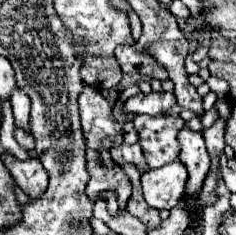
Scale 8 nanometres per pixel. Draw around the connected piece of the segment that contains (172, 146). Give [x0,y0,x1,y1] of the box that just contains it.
[134,115,184,169]

